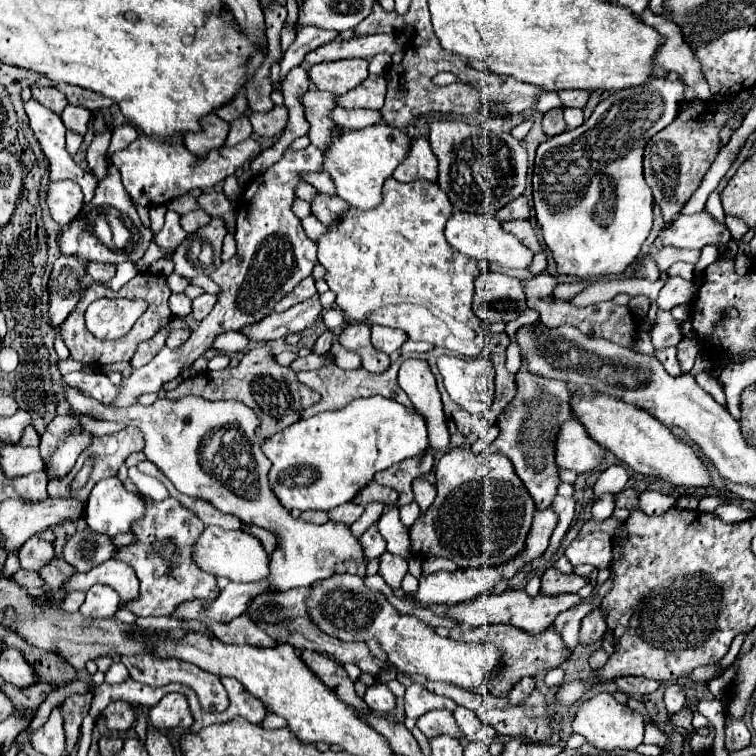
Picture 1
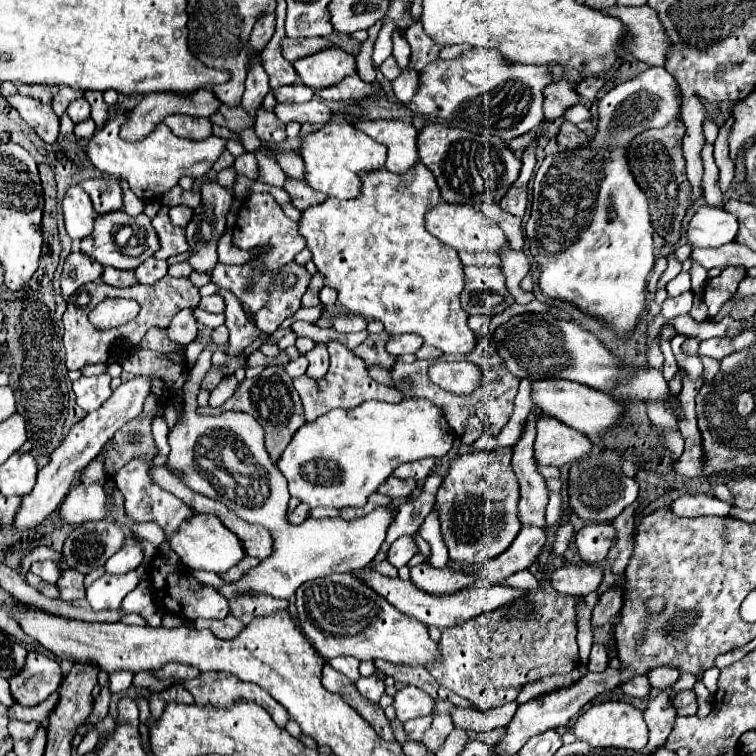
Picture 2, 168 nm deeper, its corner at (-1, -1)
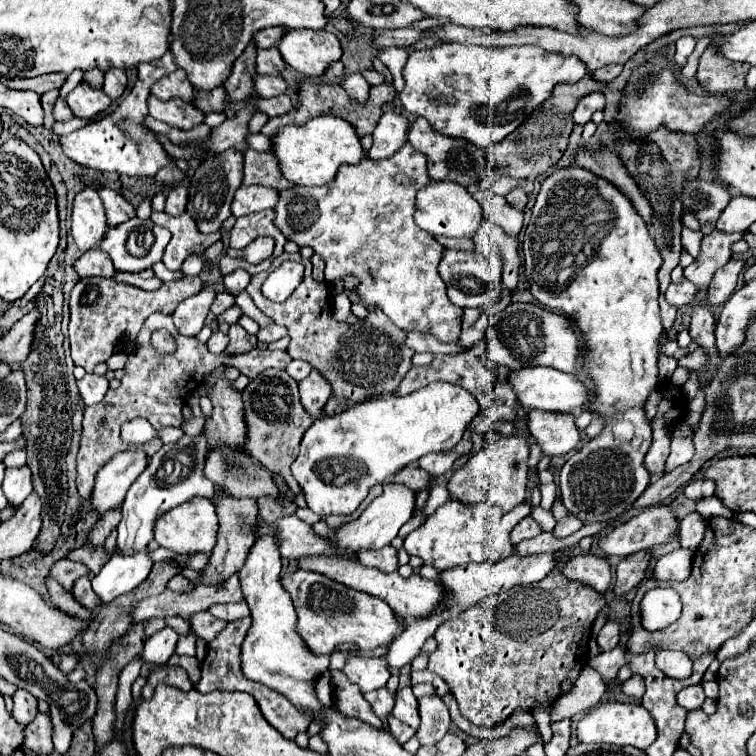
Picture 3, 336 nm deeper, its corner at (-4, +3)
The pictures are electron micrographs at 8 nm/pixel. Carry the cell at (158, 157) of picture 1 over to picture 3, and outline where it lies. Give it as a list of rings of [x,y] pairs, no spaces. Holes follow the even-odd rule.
[[[168,51],[164,59],[156,59],[150,63],[138,63],[138,81],[132,87],[130,95],[120,101],[114,113],[78,131],[72,131],[70,135],[60,137],[60,147],[64,155],[82,167],[92,167],[100,171],[116,171],[116,173],[130,175],[130,177],[142,177],[142,175],[154,177],[158,169],[168,165],[172,159],[162,149],[162,145],[156,141],[154,133],[144,125],[144,117],[148,115],[146,99],[150,95],[150,85],[156,83],[160,77],[172,73],[172,69],[178,69],[178,67]]]

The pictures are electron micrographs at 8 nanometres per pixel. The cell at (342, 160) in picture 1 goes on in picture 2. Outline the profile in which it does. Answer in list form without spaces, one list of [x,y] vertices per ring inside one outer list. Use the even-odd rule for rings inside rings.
[[[329,123],[317,133],[307,135],[299,151],[305,161],[307,183],[315,191],[337,199],[357,199],[361,195],[361,175],[383,169],[387,161],[387,147],[349,123]]]

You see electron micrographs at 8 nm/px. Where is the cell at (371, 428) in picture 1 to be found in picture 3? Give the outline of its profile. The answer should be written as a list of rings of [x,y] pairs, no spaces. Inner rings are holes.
[[[442,381],[430,383],[406,397],[390,395],[382,399],[364,401],[352,405],[344,413],[316,419],[312,427],[304,433],[304,439],[300,443],[300,455],[292,465],[292,473],[304,491],[308,507],[322,519],[328,515],[348,515],[362,503],[372,485],[384,483],[384,479],[396,475],[402,467],[418,461],[428,453],[454,449],[476,413],[478,403],[464,387]]]

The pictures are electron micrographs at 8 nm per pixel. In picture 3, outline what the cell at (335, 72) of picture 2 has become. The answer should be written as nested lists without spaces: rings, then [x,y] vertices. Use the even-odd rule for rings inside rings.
[[[286,29],[278,49],[284,61],[306,77],[320,77],[342,55],[338,37],[324,29]]]

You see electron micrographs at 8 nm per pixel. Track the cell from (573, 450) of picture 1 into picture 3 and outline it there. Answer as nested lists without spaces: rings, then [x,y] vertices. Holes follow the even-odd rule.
[[[532,409],[528,411],[528,429],[536,437],[544,455],[566,455],[580,441],[580,431],[574,425],[572,413],[548,413]]]

